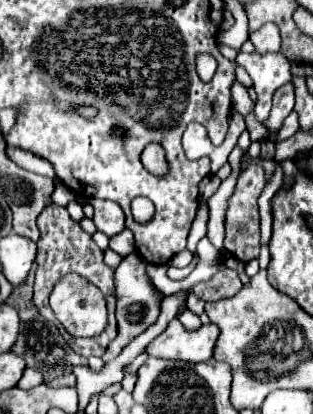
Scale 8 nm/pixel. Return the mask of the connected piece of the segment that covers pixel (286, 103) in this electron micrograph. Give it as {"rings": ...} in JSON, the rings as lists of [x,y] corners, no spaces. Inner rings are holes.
{"rings":[[[286,84],[282,88],[276,90],[276,96],[274,96],[274,106],[272,106],[272,112],[268,116],[268,120],[262,124],[266,130],[270,132],[278,132],[282,128],[282,122],[284,118],[292,112],[292,102],[294,102],[294,94],[292,94],[292,84]]]}

